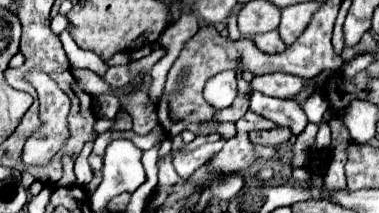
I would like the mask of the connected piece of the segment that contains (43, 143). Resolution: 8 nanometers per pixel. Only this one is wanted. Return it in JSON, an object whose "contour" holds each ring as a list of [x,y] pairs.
{"contour":[[[32,70],[32,74],[28,74],[28,82],[36,88],[38,98],[40,98],[40,120],[42,120],[42,128],[38,130],[36,136],[32,136],[22,152],[22,162],[26,166],[48,166],[56,152],[66,144],[64,140],[68,140],[68,112],[70,112],[71,101],[69,97],[57,86],[47,74],[42,74],[40,70]]]}

